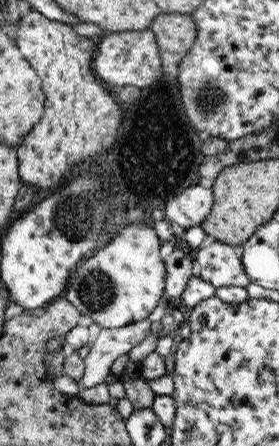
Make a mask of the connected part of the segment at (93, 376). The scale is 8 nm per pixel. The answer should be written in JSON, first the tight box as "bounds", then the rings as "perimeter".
{"bounds":[78,320,150,391],"perimeter":[[[150,320],[128,324],[114,329],[102,328],[94,342],[90,344],[90,352],[84,359],[85,372],[78,380],[79,390],[84,391],[104,383],[111,374],[110,367],[120,355],[126,355],[133,347],[146,339],[150,332]]]}

